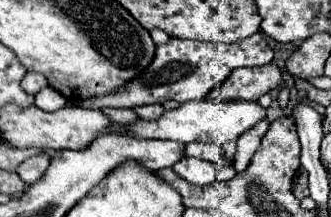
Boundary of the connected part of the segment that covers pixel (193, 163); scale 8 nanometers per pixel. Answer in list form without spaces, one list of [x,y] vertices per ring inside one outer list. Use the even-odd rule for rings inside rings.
[[[195,157],[179,159],[179,163],[175,163],[173,169],[175,169],[177,175],[181,175],[187,181],[191,181],[193,185],[209,185],[217,177],[217,165],[215,163],[195,159]]]

